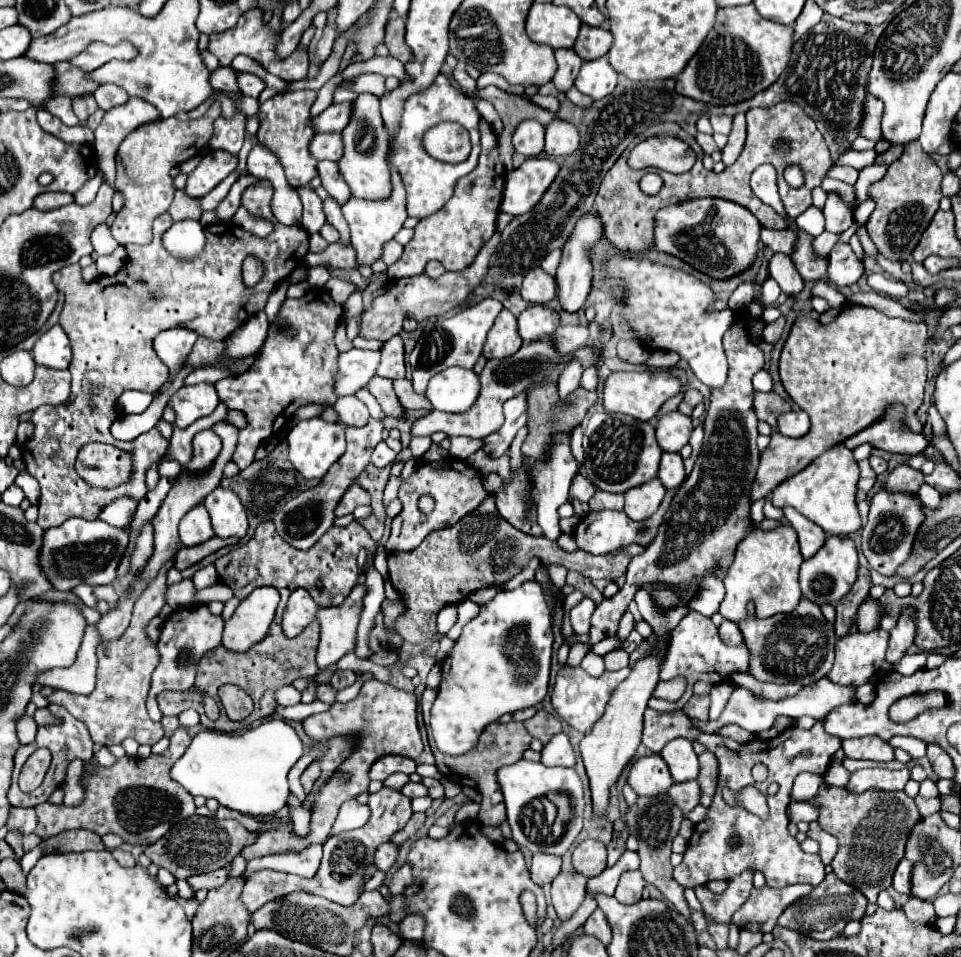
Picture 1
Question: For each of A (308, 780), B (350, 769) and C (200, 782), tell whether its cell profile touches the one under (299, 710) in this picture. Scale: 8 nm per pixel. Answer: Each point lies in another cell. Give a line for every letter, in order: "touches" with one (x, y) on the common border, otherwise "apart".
A: apart
B: touches (317, 713)
C: touches (282, 718)

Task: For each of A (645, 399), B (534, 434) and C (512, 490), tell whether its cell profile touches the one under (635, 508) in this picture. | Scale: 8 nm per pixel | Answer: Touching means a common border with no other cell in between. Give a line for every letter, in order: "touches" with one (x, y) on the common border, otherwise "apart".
A: apart
B: apart
C: apart

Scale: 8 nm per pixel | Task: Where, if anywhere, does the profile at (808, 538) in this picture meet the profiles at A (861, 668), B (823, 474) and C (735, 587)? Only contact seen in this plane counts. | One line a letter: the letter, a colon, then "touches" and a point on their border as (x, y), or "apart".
A: apart
B: touches (806, 518)
C: touches (798, 541)

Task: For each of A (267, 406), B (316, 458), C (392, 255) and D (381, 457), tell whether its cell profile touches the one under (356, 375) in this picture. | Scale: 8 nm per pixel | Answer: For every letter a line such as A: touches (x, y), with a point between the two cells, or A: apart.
A: touches (334, 376)
B: apart
C: apart
D: apart

